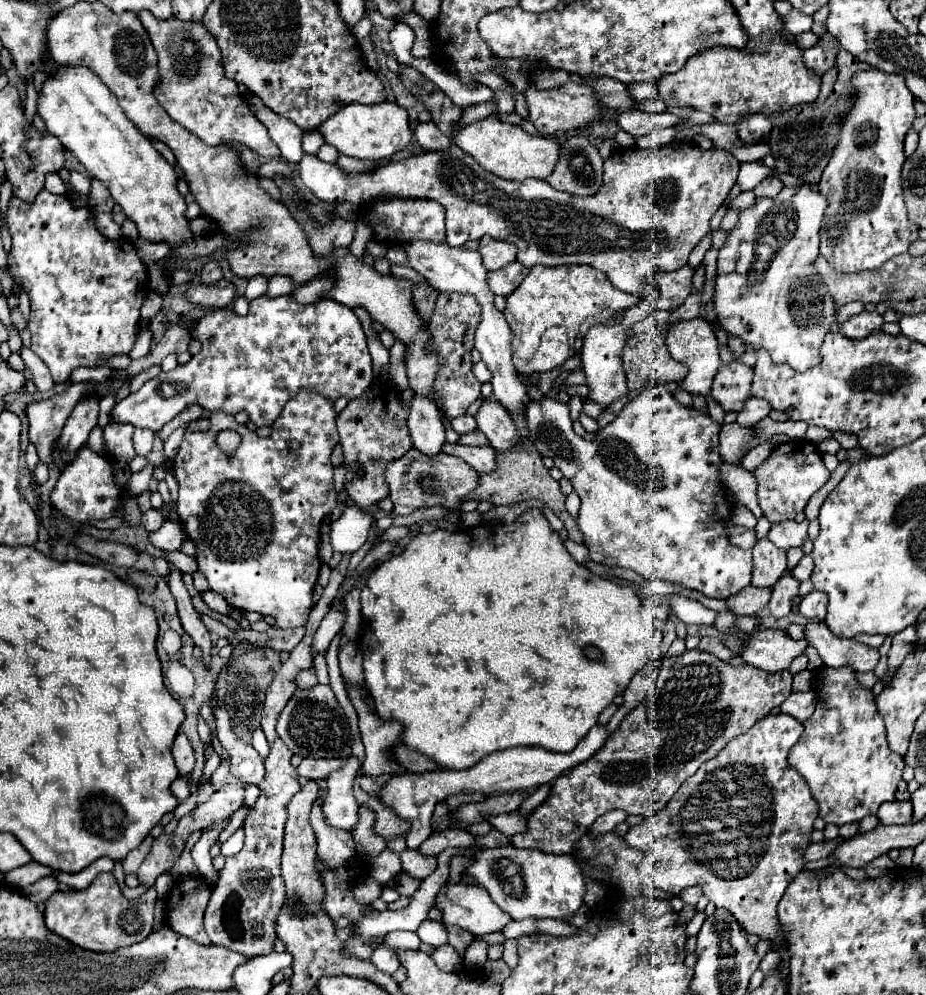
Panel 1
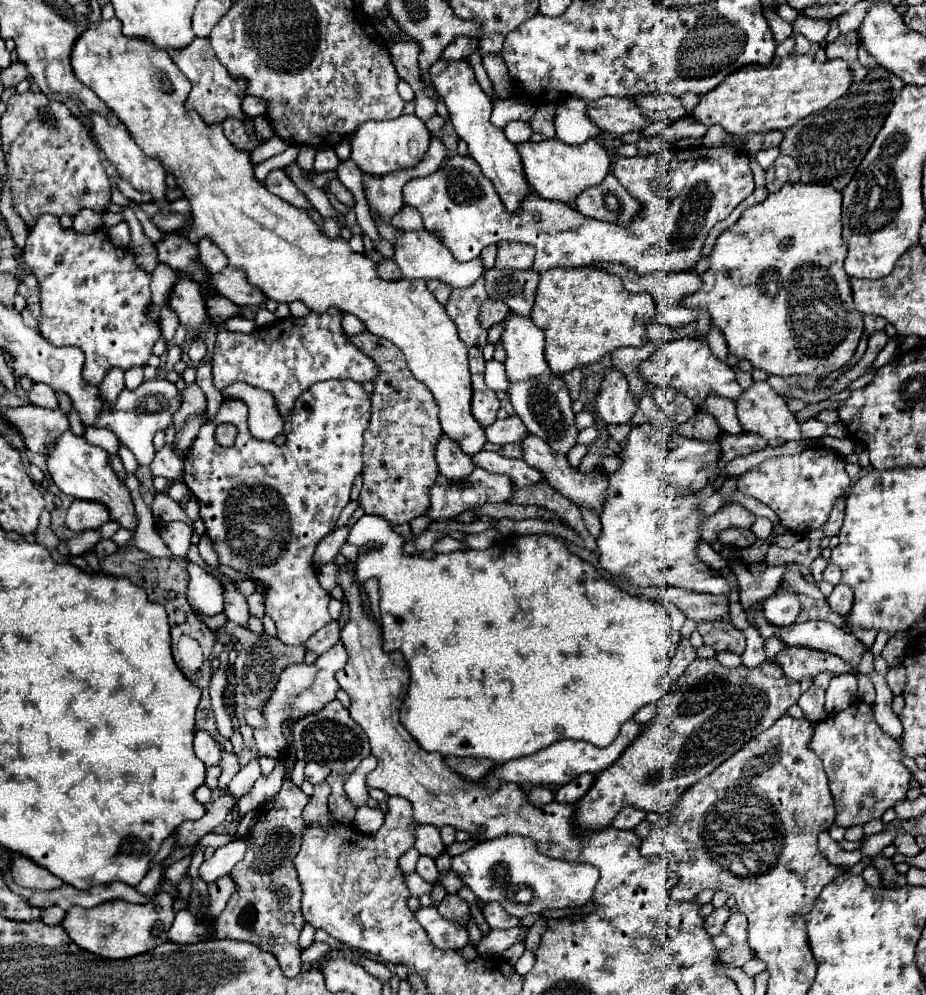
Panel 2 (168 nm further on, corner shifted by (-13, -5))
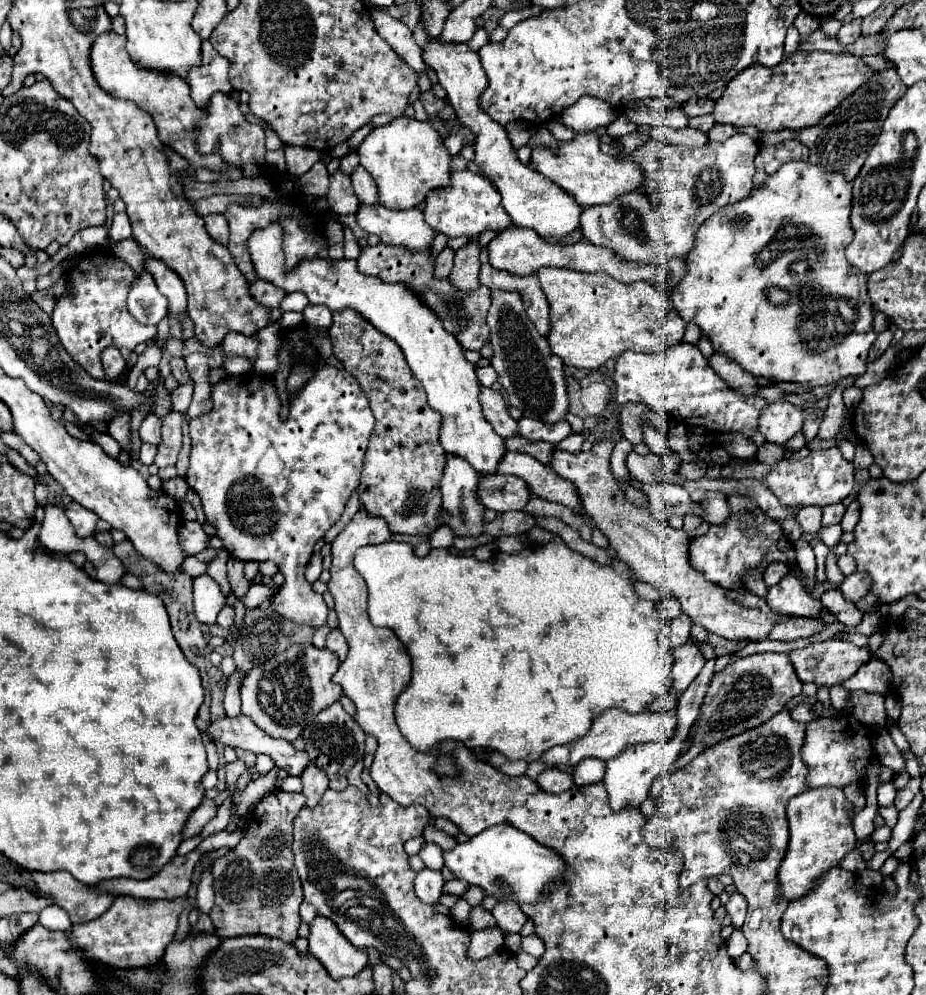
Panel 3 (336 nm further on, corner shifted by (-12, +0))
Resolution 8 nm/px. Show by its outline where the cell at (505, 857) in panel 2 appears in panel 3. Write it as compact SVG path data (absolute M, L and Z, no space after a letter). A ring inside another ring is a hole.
M497 824L491 826L487 830L483 830L481 834L469 838L463 844L457 844L453 850L445 852L445 866L461 880L475 884L479 888L483 888L483 892L487 896L495 896L499 902L513 902L517 906L523 904L537 904L543 896L543 888L553 882L553 880L561 880L567 872L567 864L563 858L559 858L559 854L555 854L553 848L543 846L541 842L533 840L529 834L517 830L515 826L509 824Z

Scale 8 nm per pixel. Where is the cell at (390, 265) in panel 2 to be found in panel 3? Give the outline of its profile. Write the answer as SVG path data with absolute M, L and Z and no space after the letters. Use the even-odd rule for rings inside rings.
M379 244L373 248L361 248L361 254L357 258L357 270L369 276L379 276L383 282L403 282L407 284L415 294L421 296L421 300L425 304L429 304L437 316L443 320L443 326L455 334L455 338L459 340L459 344L467 350L481 350L481 346L489 340L489 326L485 322L489 304L491 304L491 290L487 290L485 286L479 286L479 290L475 294L471 294L471 298L455 298L455 290L451 286L449 280L437 280L433 278L431 270L433 270L433 260L429 254L411 254L409 250L399 250L397 246L387 246L387 244Z

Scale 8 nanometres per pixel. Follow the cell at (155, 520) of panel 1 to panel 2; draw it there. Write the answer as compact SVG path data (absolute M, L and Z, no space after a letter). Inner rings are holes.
M172 521L172 523L164 523L158 527L160 529L160 537L164 539L164 543L168 545L168 549L178 557L178 559L186 559L188 549L190 549L190 537L192 537L192 527L184 521Z

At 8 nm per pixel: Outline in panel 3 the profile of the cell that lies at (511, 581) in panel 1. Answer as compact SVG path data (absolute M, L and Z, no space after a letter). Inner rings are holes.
M559 536L551 540L549 544L533 546L533 548L527 546L515 554L495 552L493 558L485 562L477 560L475 556L455 556L447 552L445 548L433 548L427 556L417 556L411 544L395 542L395 540L389 540L379 546L365 546L361 548L359 556L365 556L363 558L365 562L355 568L365 568L365 570L359 570L359 574L365 578L367 588L369 588L371 622L375 626L391 628L399 636L399 640L405 644L413 660L411 682L399 694L395 702L395 720L399 724L401 734L407 738L407 742L423 754L435 750L439 744L447 740L453 740L453 742L465 744L467 748L497 750L511 760L533 762L533 760L539 760L539 756L545 750L585 736L591 730L593 720L601 716L603 712L607 712L609 708L617 708L629 714L639 714L645 710L649 702L653 702L655 698L671 690L673 656L671 652L661 650L657 642L657 634L661 632L661 628L667 626L669 620L663 618L663 614L657 610L657 606L651 600L643 600L635 594L631 586L633 572L627 568L625 562L619 562L617 558L613 560L613 566L599 566L597 562L585 558L583 554L573 552Z

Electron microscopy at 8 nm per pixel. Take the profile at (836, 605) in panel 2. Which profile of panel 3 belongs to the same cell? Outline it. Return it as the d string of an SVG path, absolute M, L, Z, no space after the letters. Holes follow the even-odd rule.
M853 572L851 576L845 576L845 580L839 584L839 592L843 594L845 600L857 602L867 594L869 586L871 586L871 578L867 578L867 574Z

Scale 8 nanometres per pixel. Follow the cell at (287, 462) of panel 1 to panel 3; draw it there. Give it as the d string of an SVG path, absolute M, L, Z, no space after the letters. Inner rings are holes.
M321 366L321 370L317 370L313 374L313 378L292 395L289 405L289 418L285 422L279 420L279 398L277 398L275 386L273 386L273 378L259 376L255 372L243 374L243 376L229 376L223 382L215 384L213 386L213 410L189 422L189 434L191 434L193 448L191 448L191 464L189 464L189 472L187 472L187 484L201 496L207 522L217 530L217 536L223 540L225 550L233 558L243 560L243 562L267 562L267 560L271 560L279 566L279 572L285 574L285 582L277 590L277 594L273 596L271 610L277 612L281 618L287 618L287 620L291 620L299 626L309 626L313 630L319 630L321 626L327 624L327 606L323 602L323 596L313 592L311 584L305 580L305 566L307 566L307 562L313 554L317 540L323 538L325 532L339 520L339 516L343 514L347 498L359 486L361 468L363 468L363 454L367 450L367 440L369 440L371 430L373 430L373 414L371 414L371 408L369 408L367 394L363 392L359 380L353 378L347 370L339 370L339 368L333 368L333 366Z

